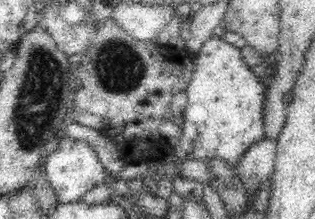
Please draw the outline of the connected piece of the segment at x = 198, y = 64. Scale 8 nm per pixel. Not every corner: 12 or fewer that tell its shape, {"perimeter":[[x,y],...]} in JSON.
{"perimeter":[[207,38],[177,161],[240,157],[265,138],[267,79]]}

